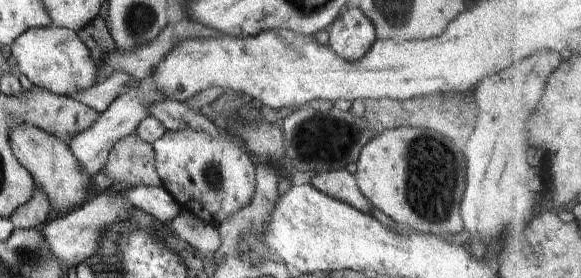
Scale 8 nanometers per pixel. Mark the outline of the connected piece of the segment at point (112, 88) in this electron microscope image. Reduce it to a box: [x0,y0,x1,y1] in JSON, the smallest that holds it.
[69,72,134,114]

